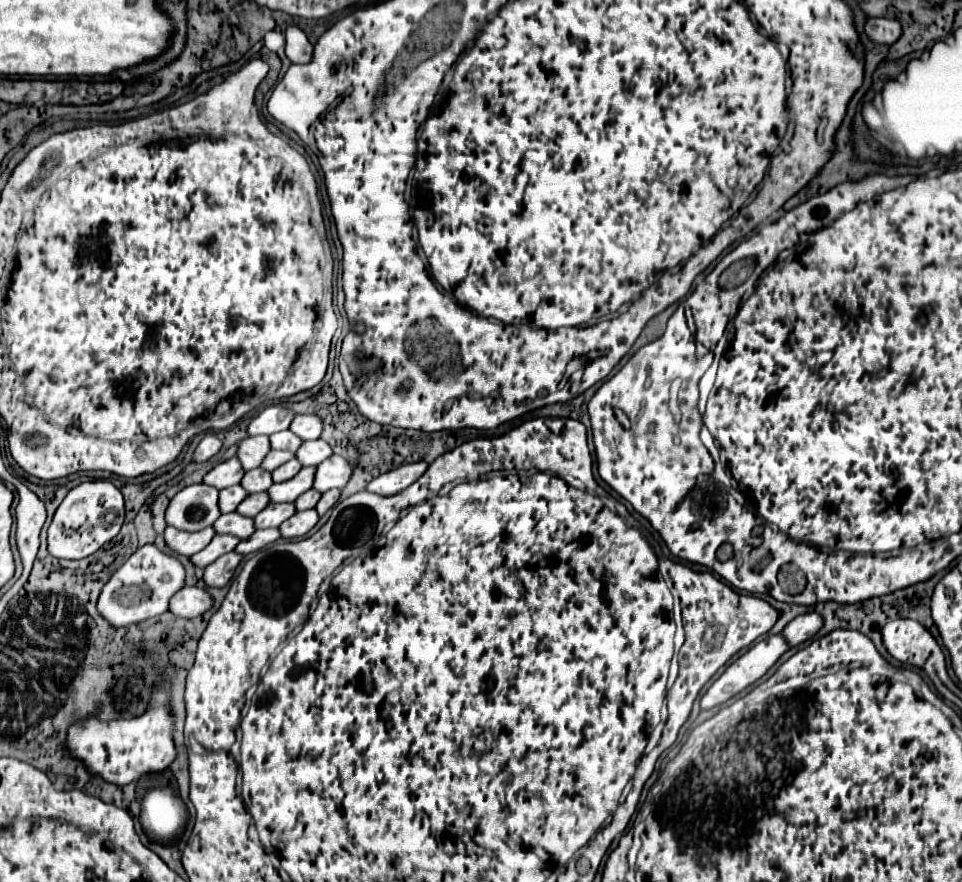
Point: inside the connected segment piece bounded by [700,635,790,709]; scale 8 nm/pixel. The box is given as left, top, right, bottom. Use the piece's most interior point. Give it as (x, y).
(754, 664)

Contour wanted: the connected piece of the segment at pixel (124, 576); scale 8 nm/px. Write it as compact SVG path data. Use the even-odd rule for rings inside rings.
M144 545L104 585L98 599L98 611L114 627L126 627L162 615L168 611L170 599L184 587L184 577L184 565L176 557L162 553L156 545Z

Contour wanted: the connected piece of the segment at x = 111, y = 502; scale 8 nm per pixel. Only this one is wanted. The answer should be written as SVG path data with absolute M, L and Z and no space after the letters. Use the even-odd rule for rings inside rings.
M88 481L74 487L56 509L48 527L48 551L58 559L84 559L112 541L124 525L124 497L110 481Z

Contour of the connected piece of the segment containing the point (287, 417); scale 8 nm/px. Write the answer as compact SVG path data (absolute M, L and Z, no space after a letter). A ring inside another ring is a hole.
M270 405L258 417L250 421L248 433L250 435L272 435L272 433L288 429L292 419L294 419L294 411L282 405Z

